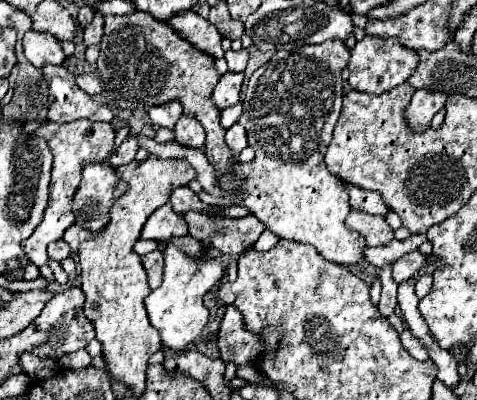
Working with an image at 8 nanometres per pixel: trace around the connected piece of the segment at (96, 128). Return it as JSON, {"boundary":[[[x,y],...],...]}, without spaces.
{"boundary":[[[88,119],[72,121],[72,123],[44,123],[34,135],[40,135],[48,141],[52,155],[54,155],[54,167],[52,167],[52,183],[50,183],[50,199],[48,199],[48,209],[44,211],[44,221],[36,227],[32,237],[24,241],[24,251],[26,257],[36,265],[42,267],[48,261],[46,247],[52,241],[62,239],[64,231],[76,223],[76,217],[72,213],[72,197],[80,185],[82,179],[82,169],[90,163],[104,161],[112,151],[114,151],[114,137],[116,131],[112,129],[110,123],[96,123]]]}

